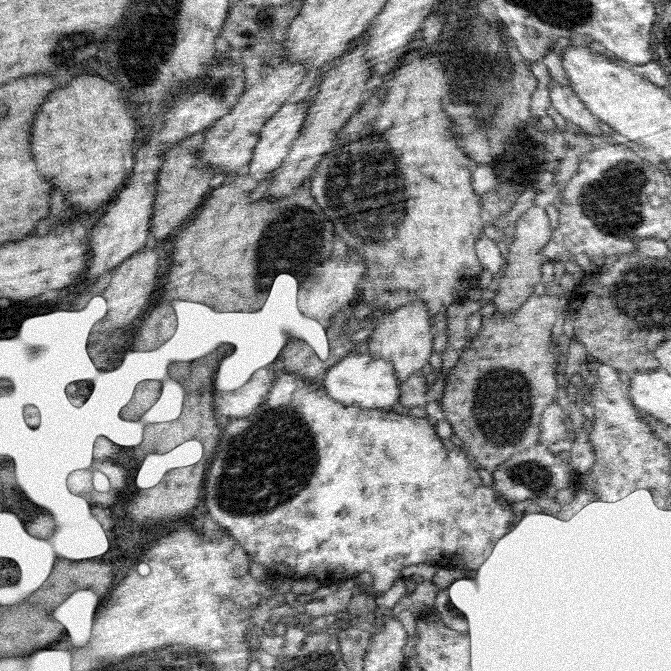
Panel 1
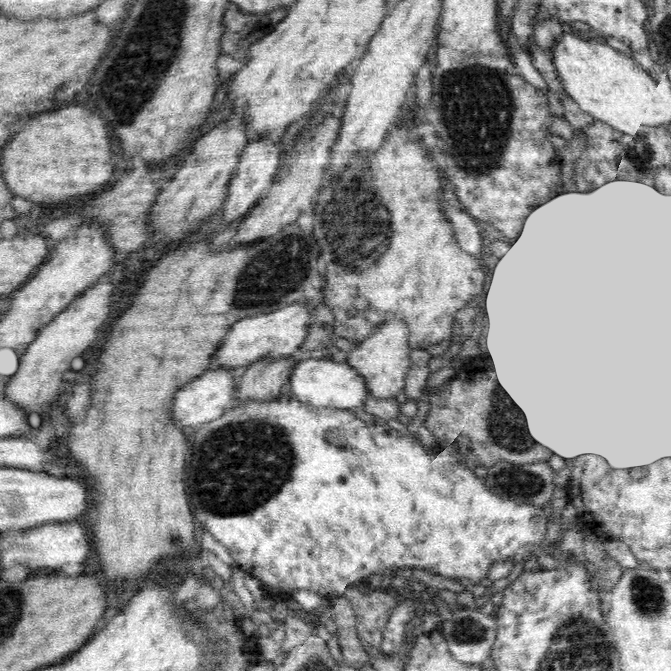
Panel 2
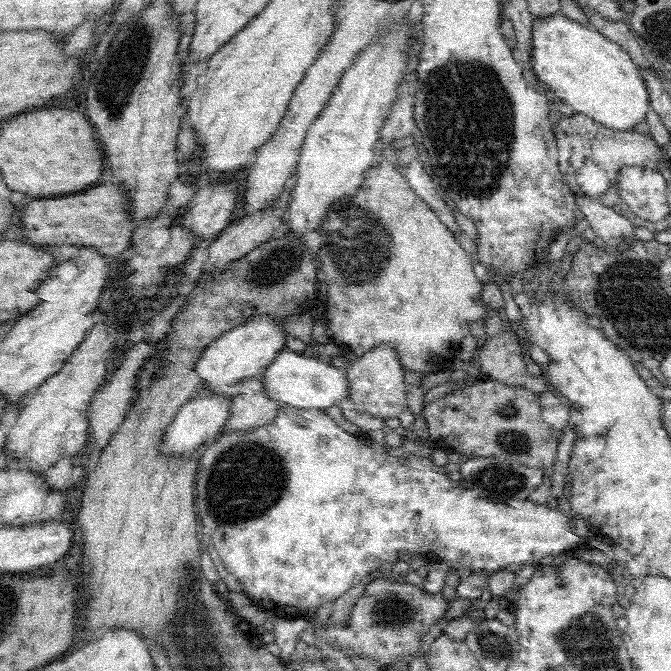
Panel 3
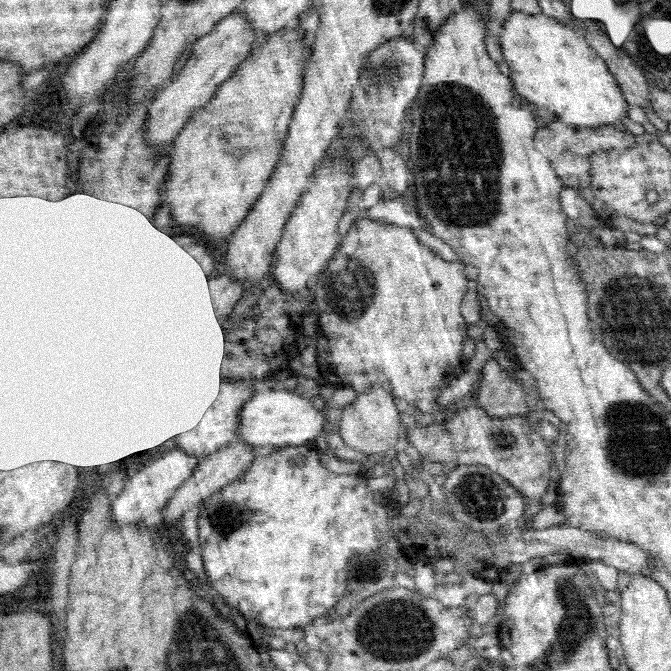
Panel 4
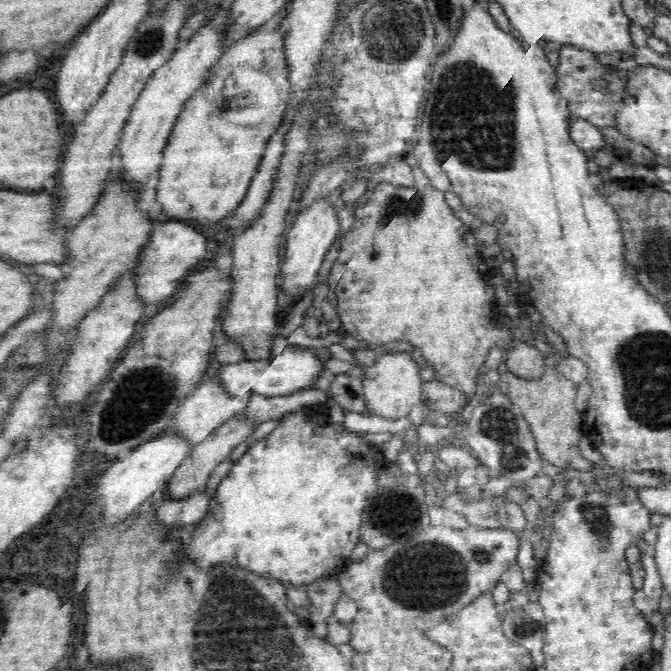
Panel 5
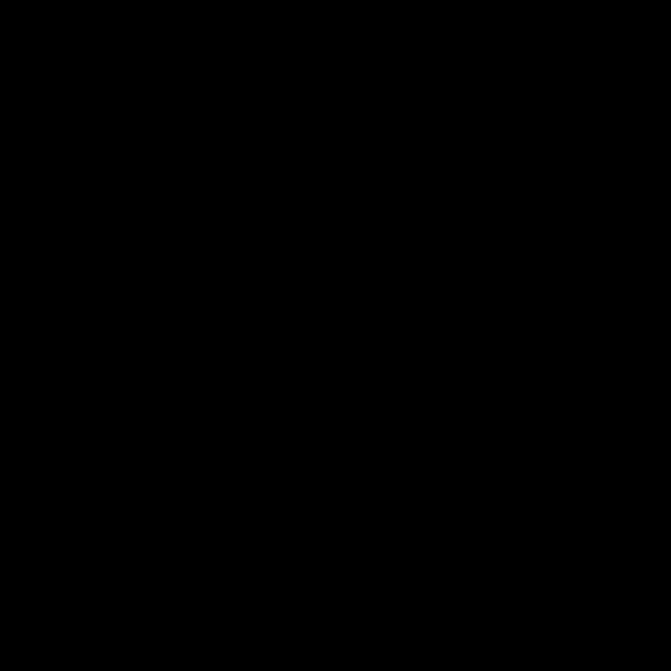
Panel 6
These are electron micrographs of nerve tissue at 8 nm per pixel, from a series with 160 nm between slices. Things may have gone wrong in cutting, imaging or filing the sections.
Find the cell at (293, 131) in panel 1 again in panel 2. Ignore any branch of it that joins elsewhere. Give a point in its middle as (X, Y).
(259, 163)

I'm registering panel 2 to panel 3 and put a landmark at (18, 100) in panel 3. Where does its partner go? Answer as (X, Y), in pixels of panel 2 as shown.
(19, 101)

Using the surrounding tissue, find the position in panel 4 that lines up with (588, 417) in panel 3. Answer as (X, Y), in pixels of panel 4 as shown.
(579, 433)

